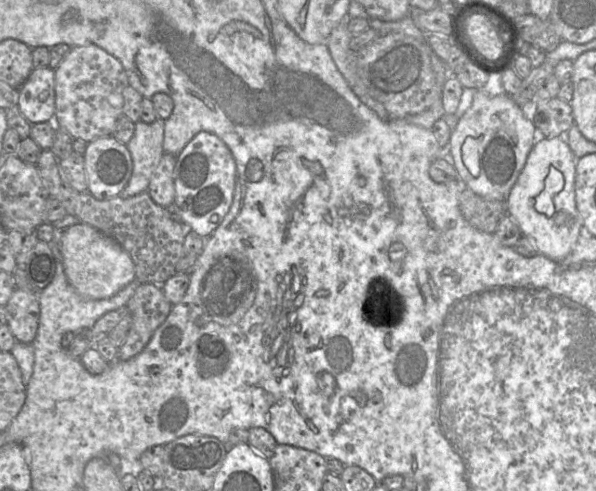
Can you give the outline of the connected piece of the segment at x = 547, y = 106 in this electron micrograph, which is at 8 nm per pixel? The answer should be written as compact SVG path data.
M558 97L538 100L532 123L545 138L559 137L574 124L570 103Z

